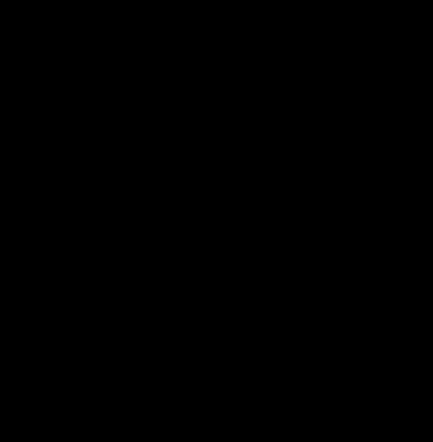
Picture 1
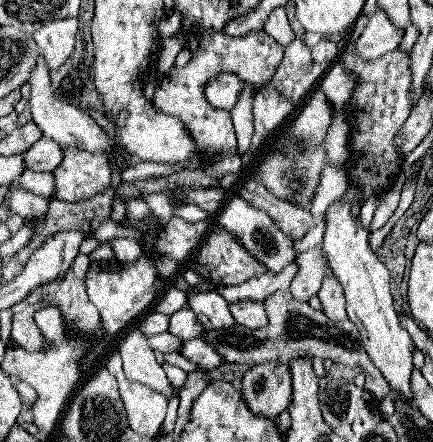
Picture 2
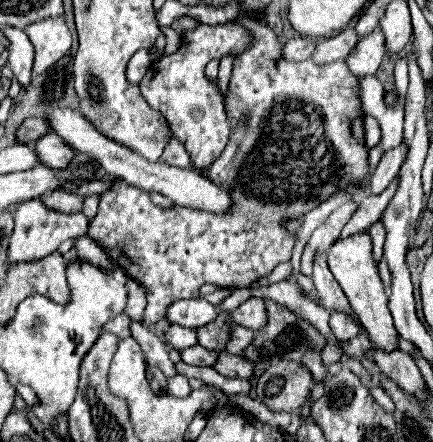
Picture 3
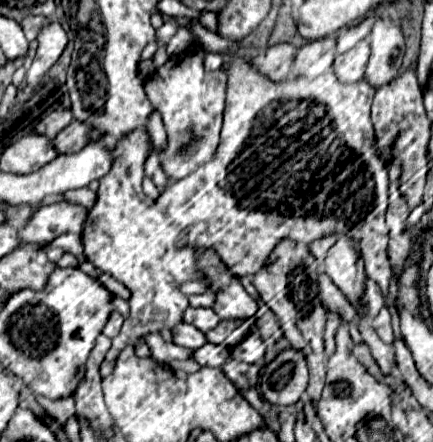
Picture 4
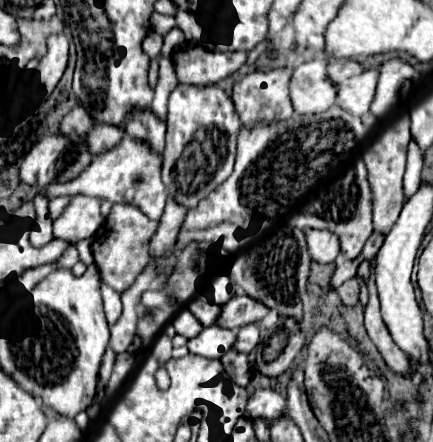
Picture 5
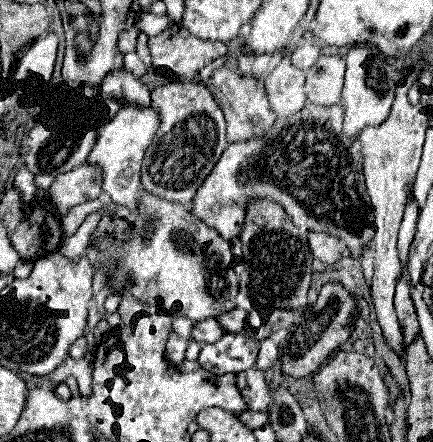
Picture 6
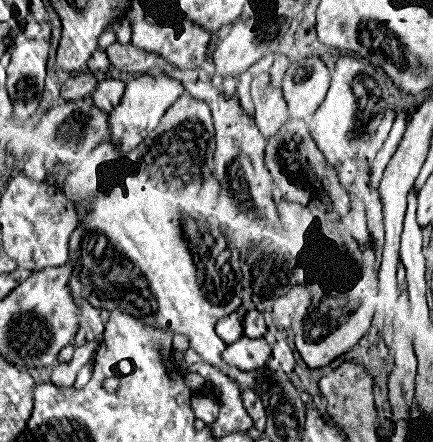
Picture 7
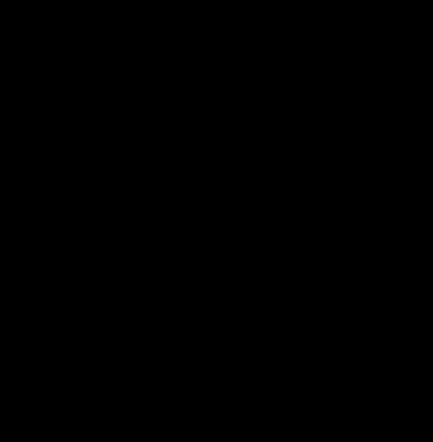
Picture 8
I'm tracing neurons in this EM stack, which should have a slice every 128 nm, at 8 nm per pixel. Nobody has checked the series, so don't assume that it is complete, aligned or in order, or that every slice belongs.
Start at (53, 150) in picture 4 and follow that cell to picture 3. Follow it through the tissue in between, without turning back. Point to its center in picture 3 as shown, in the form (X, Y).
(20, 157)

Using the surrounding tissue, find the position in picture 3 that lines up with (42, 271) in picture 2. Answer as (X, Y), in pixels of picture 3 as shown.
(32, 265)

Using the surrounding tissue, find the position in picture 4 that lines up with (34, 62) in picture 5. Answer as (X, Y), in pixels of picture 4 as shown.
(27, 55)

